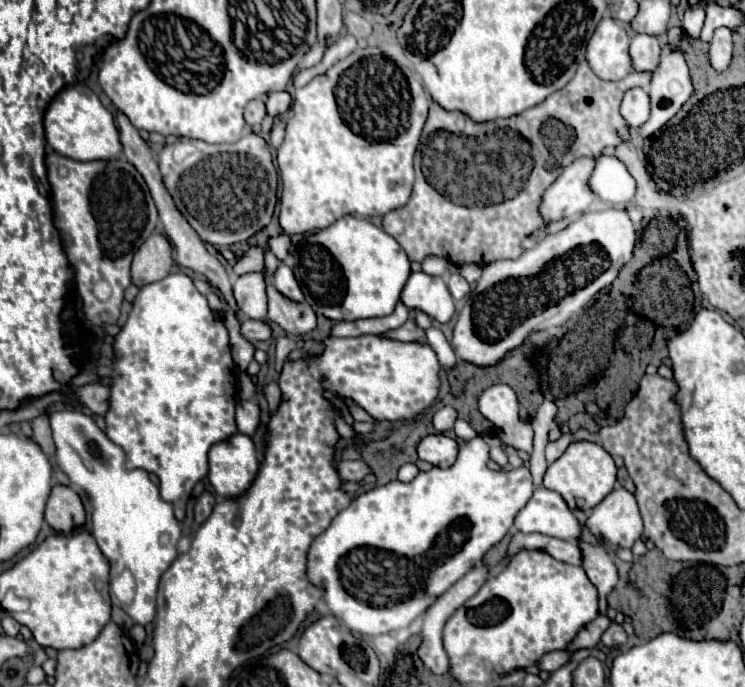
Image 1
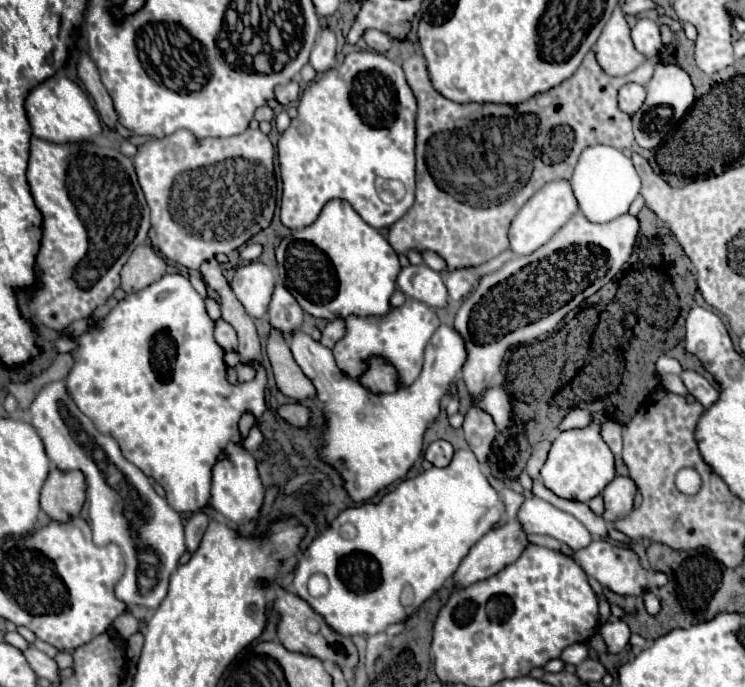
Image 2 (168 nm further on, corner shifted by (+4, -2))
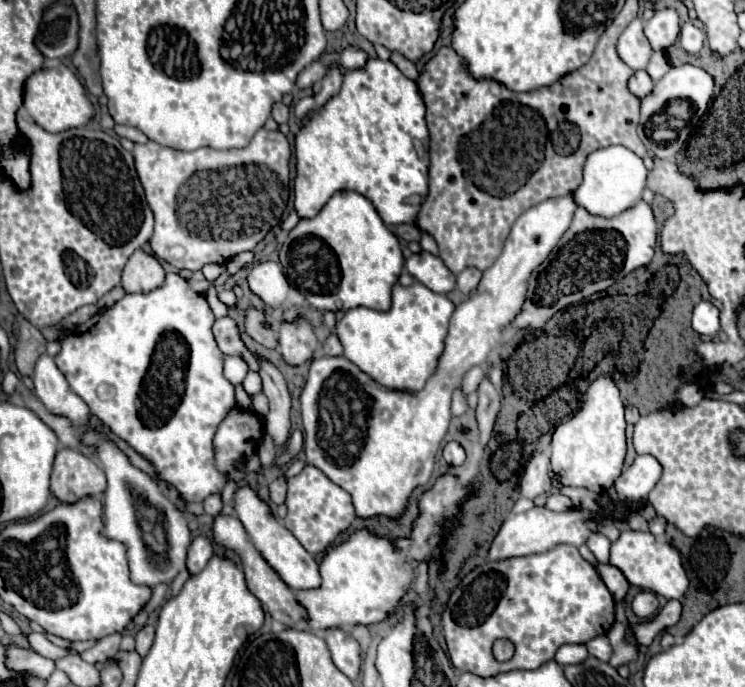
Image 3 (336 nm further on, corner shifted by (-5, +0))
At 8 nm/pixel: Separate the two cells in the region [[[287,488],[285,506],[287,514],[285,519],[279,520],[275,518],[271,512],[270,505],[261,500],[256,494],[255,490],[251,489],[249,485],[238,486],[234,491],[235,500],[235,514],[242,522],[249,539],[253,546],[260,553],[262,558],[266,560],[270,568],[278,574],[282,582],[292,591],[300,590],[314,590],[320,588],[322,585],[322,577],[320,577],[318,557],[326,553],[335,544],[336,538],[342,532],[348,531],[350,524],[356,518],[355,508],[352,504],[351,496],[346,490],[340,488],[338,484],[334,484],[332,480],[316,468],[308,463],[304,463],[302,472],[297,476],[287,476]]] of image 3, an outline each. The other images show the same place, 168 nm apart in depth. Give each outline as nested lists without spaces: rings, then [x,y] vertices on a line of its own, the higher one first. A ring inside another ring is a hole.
[[[304,463],[302,472],[297,476],[287,476],[287,482],[285,506],[288,513],[282,522],[309,554],[320,557],[335,545],[336,538],[348,531],[354,522],[356,514],[351,496],[334,484],[322,470],[308,463]]]
[[[249,485],[238,486],[235,490],[235,514],[242,522],[253,546],[266,560],[270,568],[278,574],[282,582],[292,591],[314,590],[322,585],[318,557],[309,554],[300,541],[286,528],[282,520],[275,518],[270,505],[261,500]]]

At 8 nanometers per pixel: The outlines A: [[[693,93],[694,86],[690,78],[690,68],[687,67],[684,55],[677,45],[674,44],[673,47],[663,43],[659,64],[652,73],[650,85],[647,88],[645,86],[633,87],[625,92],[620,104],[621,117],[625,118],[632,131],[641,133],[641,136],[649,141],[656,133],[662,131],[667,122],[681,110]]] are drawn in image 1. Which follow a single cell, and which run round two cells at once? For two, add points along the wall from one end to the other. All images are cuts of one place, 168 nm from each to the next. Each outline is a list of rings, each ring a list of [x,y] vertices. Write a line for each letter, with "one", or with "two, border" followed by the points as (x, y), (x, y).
A: two, border (647, 88), (649, 114), (637, 130)

